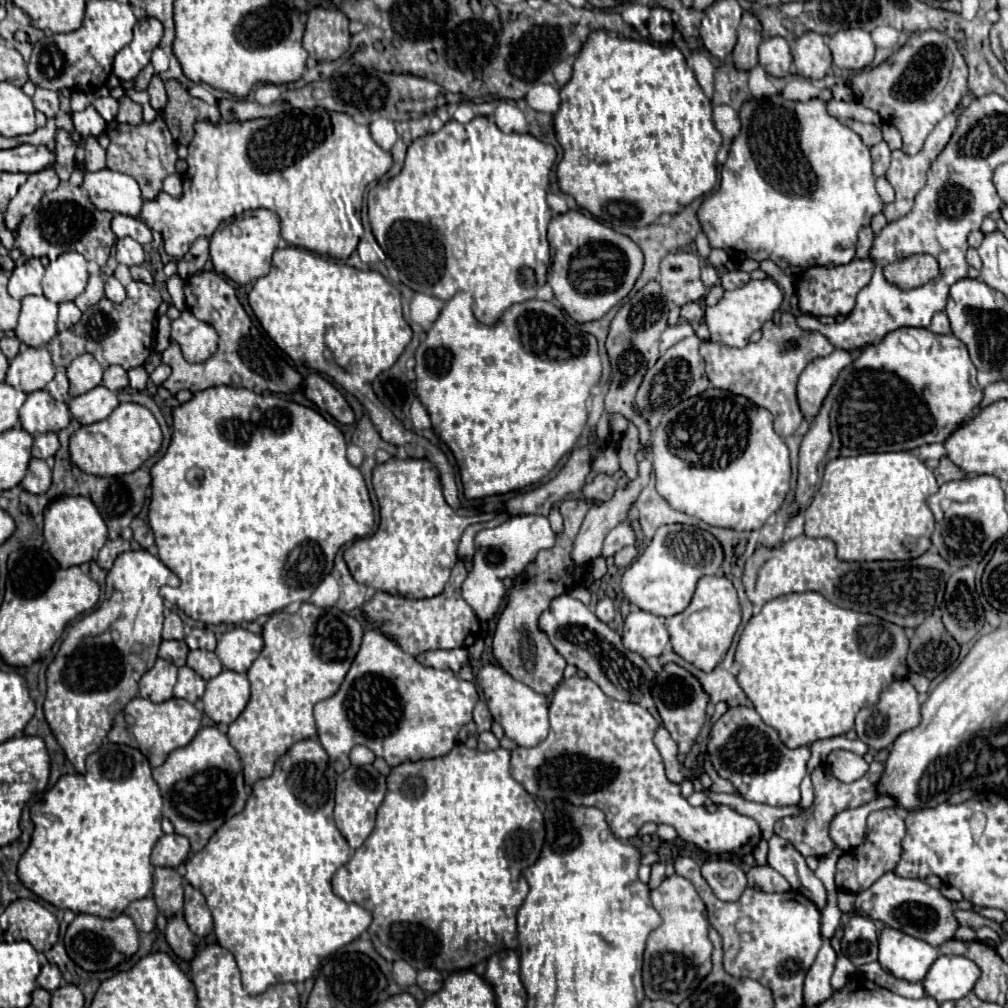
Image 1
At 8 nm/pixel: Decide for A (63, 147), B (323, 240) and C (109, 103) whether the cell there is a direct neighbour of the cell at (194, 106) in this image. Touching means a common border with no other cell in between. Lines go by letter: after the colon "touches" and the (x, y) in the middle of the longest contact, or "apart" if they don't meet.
A: apart
B: touches (196, 122)
C: apart

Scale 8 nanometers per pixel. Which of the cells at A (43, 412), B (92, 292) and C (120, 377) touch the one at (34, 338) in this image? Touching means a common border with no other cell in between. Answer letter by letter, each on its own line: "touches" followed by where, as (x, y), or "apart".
A: apart
B: apart
C: apart

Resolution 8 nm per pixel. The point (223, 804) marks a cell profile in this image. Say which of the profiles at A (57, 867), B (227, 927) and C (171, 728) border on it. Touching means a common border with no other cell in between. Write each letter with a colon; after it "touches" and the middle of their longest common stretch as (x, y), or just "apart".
A: touches (159, 791)
B: touches (224, 822)
C: touches (178, 748)

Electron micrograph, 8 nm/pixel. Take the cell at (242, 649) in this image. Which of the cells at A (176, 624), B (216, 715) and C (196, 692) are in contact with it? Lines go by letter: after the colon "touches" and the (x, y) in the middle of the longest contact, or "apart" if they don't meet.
A: apart
B: touches (234, 670)
C: apart

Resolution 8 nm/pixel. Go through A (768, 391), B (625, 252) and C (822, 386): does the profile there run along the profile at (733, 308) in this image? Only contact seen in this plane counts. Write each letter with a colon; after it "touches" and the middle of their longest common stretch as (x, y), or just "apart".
A: touches (728, 346)
B: apart
C: apart

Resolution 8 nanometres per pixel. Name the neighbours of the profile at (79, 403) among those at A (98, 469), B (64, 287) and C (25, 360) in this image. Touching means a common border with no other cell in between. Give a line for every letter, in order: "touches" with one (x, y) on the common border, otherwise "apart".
A: touches (104, 418)
B: apart
C: apart

